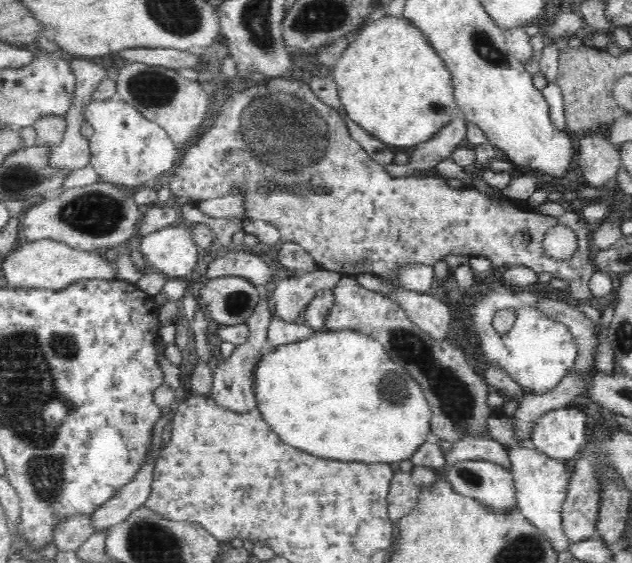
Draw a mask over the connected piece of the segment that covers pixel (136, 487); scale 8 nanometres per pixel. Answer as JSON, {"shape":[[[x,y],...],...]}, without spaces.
{"shape":[[[150,448],[146,451],[144,461],[136,471],[136,477],[121,486],[109,501],[102,503],[93,512],[94,531],[106,531],[112,525],[125,521],[136,509],[144,506],[150,496],[153,472],[156,466]]]}

